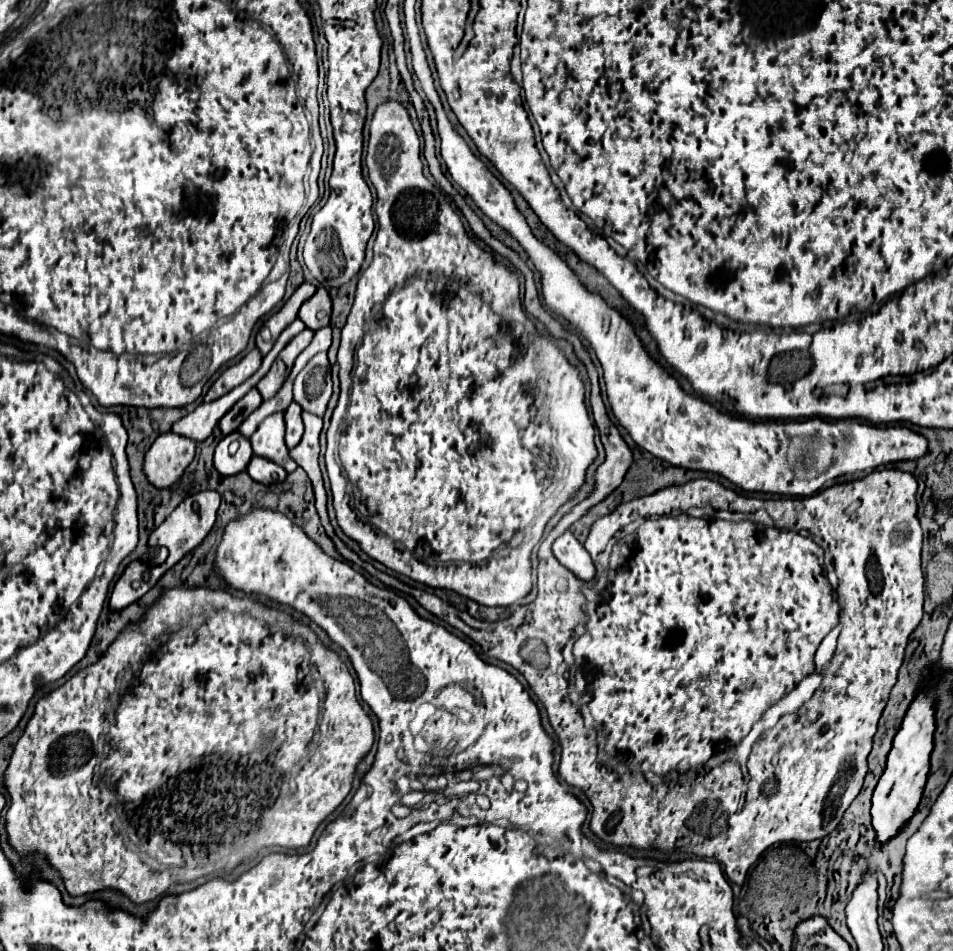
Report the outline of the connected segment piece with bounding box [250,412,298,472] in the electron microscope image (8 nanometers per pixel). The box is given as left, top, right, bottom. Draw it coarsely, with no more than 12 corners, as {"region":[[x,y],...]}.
{"region":[[284,414],[268,416],[250,436],[256,456],[296,470],[284,444]]}

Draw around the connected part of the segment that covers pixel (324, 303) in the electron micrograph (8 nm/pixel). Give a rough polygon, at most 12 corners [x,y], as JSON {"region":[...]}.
{"region":[[326,288],[302,304],[298,318],[310,330],[330,324]]}

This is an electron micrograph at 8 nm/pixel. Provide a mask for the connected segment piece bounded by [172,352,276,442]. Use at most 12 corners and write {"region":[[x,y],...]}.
{"region":[[264,358],[250,380],[214,402],[202,402],[172,426],[178,436],[206,440],[220,420],[270,370]]}

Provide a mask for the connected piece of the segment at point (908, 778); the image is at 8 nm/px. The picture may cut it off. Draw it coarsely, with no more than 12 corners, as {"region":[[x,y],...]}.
{"region":[[920,690],[874,788],[884,844],[916,812],[930,770],[934,708]]}

